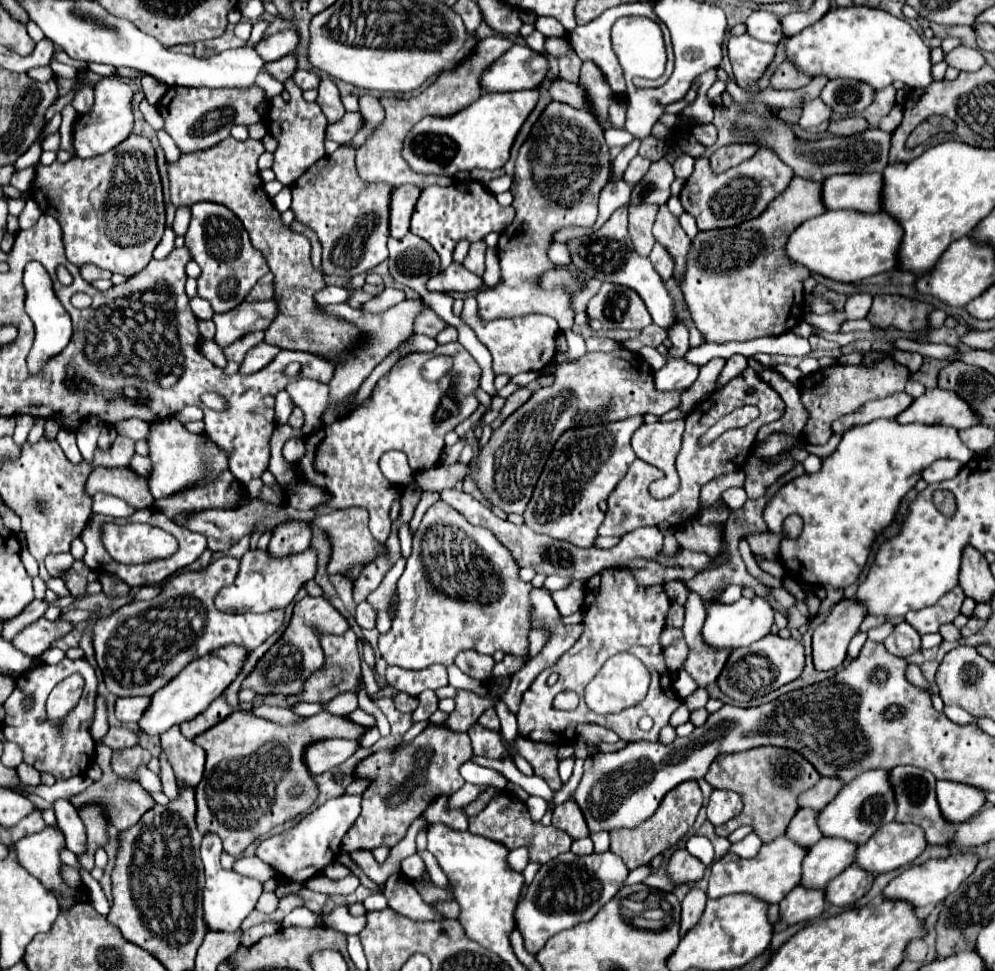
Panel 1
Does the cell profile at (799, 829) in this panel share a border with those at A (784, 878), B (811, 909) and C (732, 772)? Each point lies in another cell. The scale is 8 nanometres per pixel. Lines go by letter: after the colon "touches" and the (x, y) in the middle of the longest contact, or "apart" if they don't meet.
A: touches (796, 841)
B: apart
C: touches (791, 820)

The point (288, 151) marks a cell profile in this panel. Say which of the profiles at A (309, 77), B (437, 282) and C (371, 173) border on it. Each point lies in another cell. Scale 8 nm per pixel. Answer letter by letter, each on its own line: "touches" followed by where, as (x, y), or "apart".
A: touches (296, 84)
B: apart
C: apart

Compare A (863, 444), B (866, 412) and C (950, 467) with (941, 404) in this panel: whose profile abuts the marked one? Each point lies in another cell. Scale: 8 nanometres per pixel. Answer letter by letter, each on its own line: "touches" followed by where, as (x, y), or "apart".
A: touches (927, 423)
B: touches (906, 409)
C: apart

